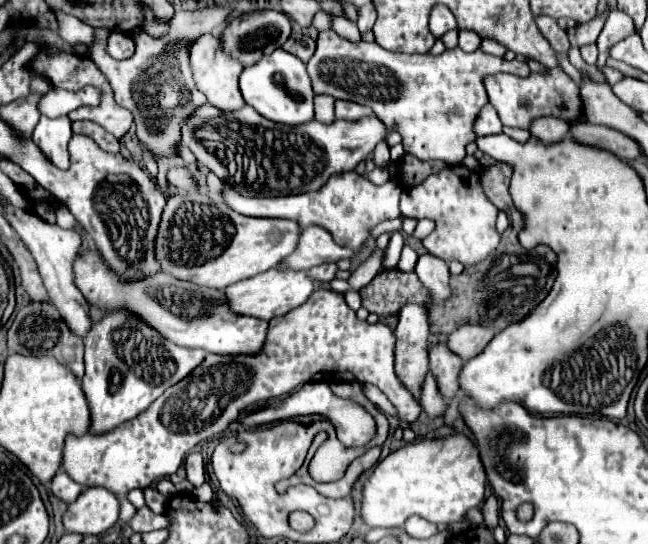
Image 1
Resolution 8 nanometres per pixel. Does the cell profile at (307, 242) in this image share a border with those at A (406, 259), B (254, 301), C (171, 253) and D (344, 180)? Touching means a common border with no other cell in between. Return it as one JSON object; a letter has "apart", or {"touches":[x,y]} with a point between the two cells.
{"A":"apart","B":{"touches":[291,268]},"C":{"touches":[294,248]},"D":{"touches":[330,235]}}

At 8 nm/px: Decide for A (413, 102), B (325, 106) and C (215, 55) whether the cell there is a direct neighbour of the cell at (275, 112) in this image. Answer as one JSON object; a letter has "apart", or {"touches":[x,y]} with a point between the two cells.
{"A":{"touches":[310,79]},"B":{"touches":[313,106]},"C":{"touches":[239,87]}}

